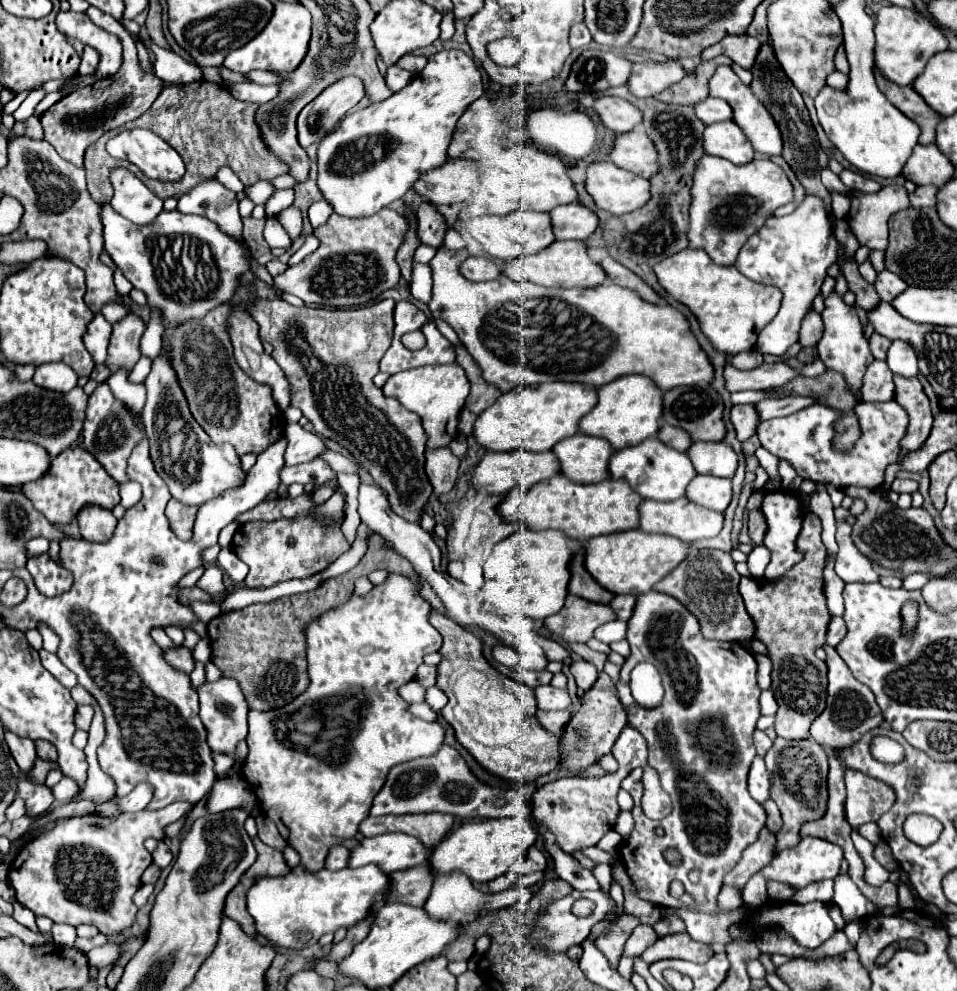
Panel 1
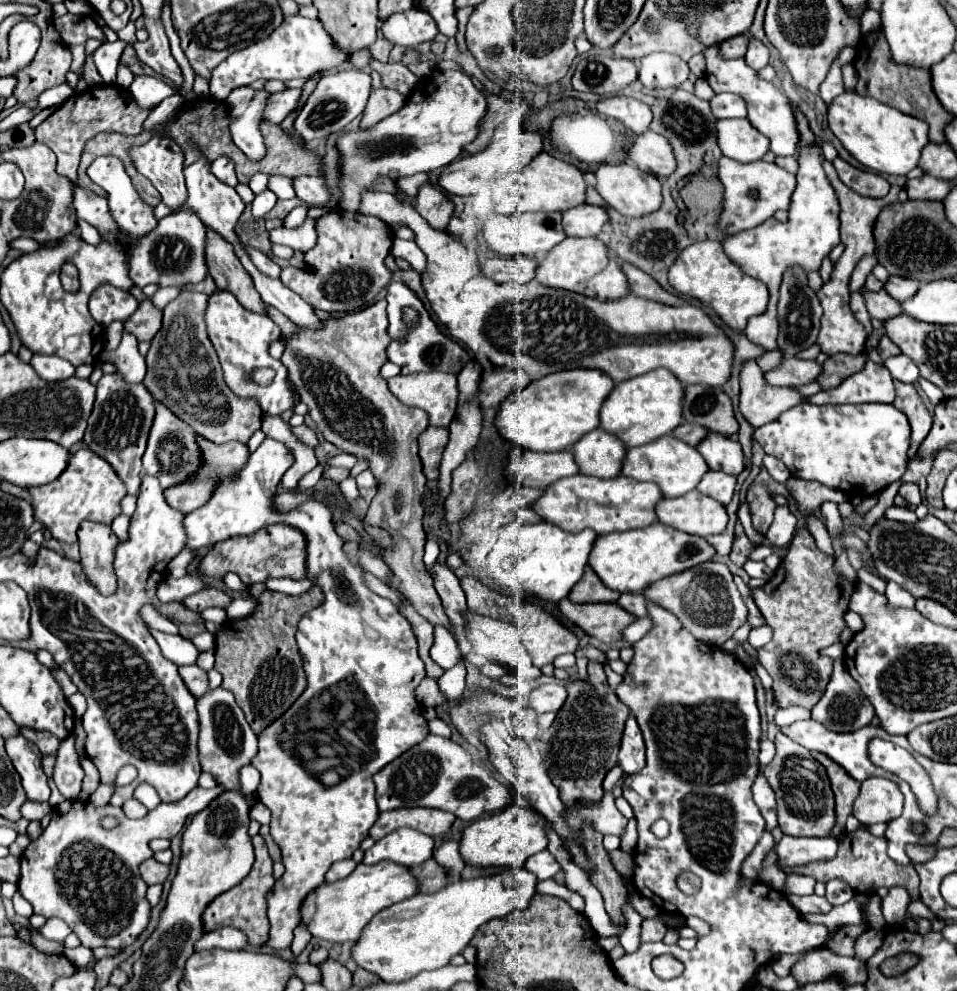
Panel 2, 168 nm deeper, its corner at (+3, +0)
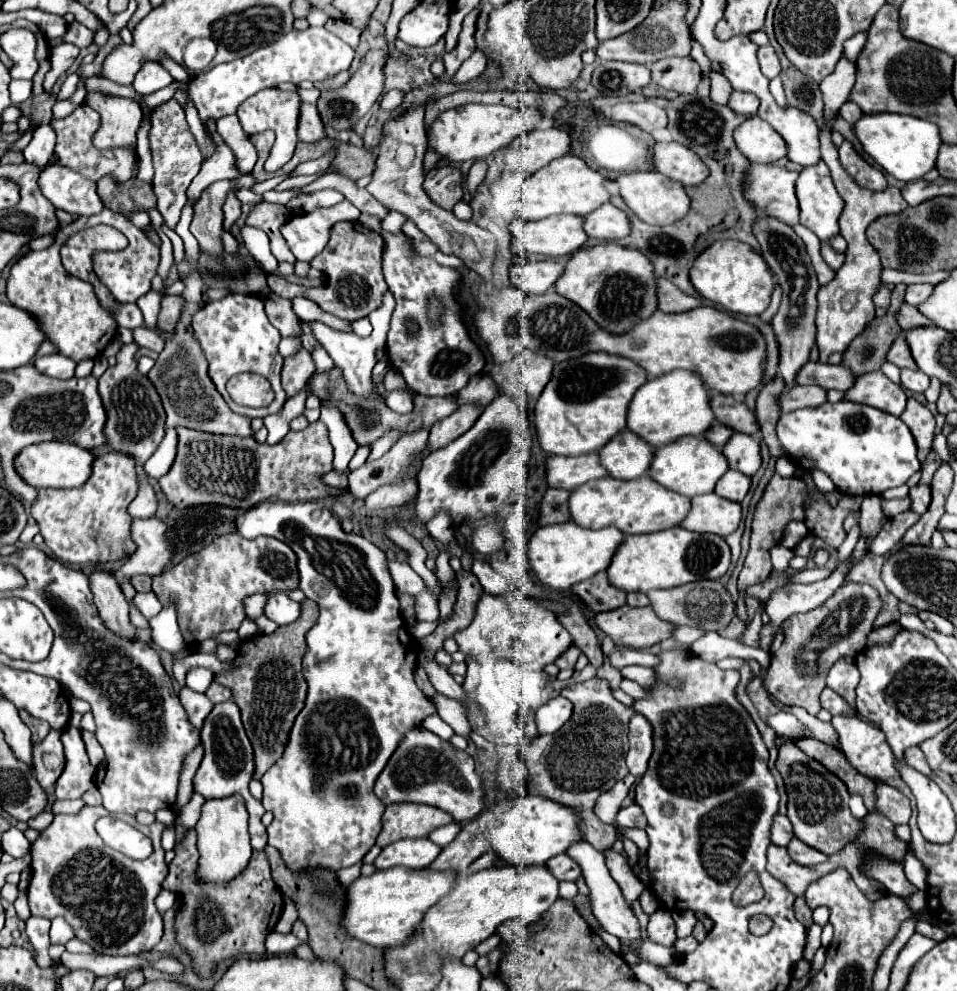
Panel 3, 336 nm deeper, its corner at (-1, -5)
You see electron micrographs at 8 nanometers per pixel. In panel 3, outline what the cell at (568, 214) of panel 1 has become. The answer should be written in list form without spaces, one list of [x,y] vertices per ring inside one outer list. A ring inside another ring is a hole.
[[[603,203],[599,209],[583,215],[583,229],[587,237],[599,241],[615,241],[629,235],[629,219],[627,215],[613,207],[611,203]]]

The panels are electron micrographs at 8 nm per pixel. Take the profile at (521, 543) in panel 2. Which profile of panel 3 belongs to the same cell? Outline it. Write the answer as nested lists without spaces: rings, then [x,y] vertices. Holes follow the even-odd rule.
[[[567,521],[567,523],[537,527],[523,547],[523,557],[541,585],[553,591],[567,591],[571,585],[585,581],[599,571],[605,571],[623,539],[625,535],[621,535],[617,527],[591,531],[577,527],[573,521]]]

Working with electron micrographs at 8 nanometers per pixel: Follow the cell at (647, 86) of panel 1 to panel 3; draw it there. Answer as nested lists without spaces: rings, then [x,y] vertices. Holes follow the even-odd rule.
[[[667,57],[651,65],[651,79],[663,89],[695,93],[701,79],[701,69],[691,57]]]

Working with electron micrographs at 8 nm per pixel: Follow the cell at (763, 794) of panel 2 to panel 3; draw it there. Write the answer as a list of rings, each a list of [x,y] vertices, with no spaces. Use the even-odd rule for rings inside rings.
[[[777,813],[777,815],[773,817],[771,841],[773,841],[775,845],[781,845],[781,847],[785,847],[785,845],[789,843],[789,839],[791,839],[791,837],[793,837],[793,825],[791,825],[791,821],[789,821],[785,815]]]

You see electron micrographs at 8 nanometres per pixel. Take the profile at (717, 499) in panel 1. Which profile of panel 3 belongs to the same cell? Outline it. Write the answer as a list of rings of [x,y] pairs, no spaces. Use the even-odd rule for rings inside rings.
[[[727,471],[715,485],[715,493],[723,499],[729,499],[729,501],[735,501],[735,503],[741,503],[743,497],[747,495],[749,491],[749,485],[751,485],[751,479],[737,473],[737,471]]]

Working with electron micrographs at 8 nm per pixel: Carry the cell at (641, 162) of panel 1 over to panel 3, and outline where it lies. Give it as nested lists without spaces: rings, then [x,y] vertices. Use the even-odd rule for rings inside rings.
[[[655,143],[653,145],[653,167],[673,181],[687,185],[701,183],[709,171],[693,151],[681,143]]]

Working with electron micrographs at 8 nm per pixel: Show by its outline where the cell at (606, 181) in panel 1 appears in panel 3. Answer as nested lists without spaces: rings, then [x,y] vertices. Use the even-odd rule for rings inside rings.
[[[635,171],[635,173],[623,173],[617,179],[619,195],[623,197],[625,205],[645,223],[649,225],[669,225],[681,219],[685,211],[689,209],[689,197],[685,195],[685,189],[681,183],[657,173],[657,171]]]

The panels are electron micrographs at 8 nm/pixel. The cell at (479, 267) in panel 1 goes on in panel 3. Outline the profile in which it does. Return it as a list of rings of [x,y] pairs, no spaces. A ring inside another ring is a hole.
[[[533,261],[523,265],[511,265],[509,279],[513,285],[521,287],[523,291],[539,295],[553,287],[561,271],[563,271],[563,265],[555,261]]]

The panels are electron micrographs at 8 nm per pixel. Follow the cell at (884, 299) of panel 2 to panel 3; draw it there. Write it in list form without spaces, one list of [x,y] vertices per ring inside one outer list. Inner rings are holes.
[[[903,303],[895,315],[897,323],[901,325],[901,329],[909,329],[909,327],[921,327],[921,325],[929,325],[929,319],[925,319],[917,307],[911,307],[909,303]]]

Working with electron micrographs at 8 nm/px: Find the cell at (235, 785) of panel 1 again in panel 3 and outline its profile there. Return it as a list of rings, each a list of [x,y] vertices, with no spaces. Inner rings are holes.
[[[85,805],[75,815],[55,815],[53,823],[45,831],[41,831],[39,839],[31,845],[31,853],[33,853],[31,883],[27,891],[31,913],[45,919],[65,917],[67,923],[73,927],[75,937],[89,943],[95,949],[95,953],[137,955],[141,951],[151,951],[161,941],[163,935],[163,919],[153,899],[161,891],[161,881],[167,875],[165,849],[161,847],[161,835],[167,825],[159,821],[151,825],[141,825],[135,821],[133,815],[127,815],[127,823],[137,827],[141,833],[145,833],[153,841],[153,849],[155,849],[147,859],[135,861],[101,843],[101,837],[95,831],[95,821],[101,815],[109,815],[109,811],[105,807]]]

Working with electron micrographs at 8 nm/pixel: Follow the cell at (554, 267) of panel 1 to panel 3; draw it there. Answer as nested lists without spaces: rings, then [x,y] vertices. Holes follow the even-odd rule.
[[[599,243],[581,247],[571,253],[561,279],[555,283],[555,291],[569,301],[583,307],[601,327],[613,333],[629,331],[633,323],[647,319],[657,309],[657,277],[645,255],[637,249],[621,247],[617,243]]]

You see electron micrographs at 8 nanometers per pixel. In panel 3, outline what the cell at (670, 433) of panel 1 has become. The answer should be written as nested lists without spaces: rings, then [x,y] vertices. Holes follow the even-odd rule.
[[[713,423],[713,425],[705,431],[705,439],[707,439],[711,445],[715,445],[717,449],[721,449],[731,435],[733,435],[733,429],[729,429],[729,427],[721,425],[721,423]]]

